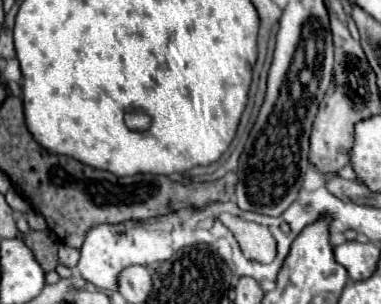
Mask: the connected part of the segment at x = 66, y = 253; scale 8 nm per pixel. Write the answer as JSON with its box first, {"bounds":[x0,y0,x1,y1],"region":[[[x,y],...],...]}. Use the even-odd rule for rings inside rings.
{"bounds":[59,245,79,267],"region":[[[61,245],[59,247],[59,263],[67,265],[67,267],[75,267],[79,261],[79,249],[75,247],[69,247],[69,245]]]}

